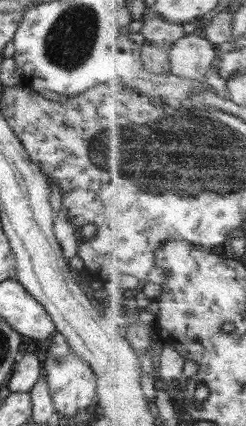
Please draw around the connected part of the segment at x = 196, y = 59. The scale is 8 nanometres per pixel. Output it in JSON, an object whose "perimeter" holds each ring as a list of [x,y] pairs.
{"perimeter":[[[188,33],[170,48],[169,58],[174,75],[205,82],[210,66],[217,64],[219,53],[206,37]]]}

